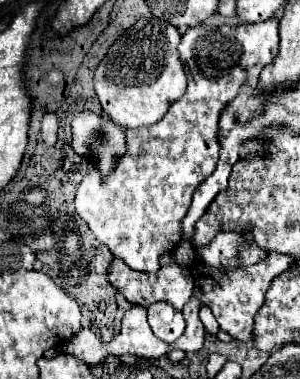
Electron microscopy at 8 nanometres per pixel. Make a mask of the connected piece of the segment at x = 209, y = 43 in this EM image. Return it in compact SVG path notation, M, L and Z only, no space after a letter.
M278 19L250 23L250 25L200 25L192 27L182 35L178 45L182 63L186 65L188 89L186 93L170 105L164 119L150 127L126 129L126 153L116 157L116 167L106 177L100 173L98 161L86 173L84 181L78 185L78 195L74 199L76 213L88 223L90 231L98 241L102 241L116 257L120 257L130 269L154 273L160 269L160 257L170 253L182 241L182 219L192 203L196 187L216 169L220 155L218 141L218 117L224 105L238 95L242 85L256 87L260 71L274 61L278 53Z

